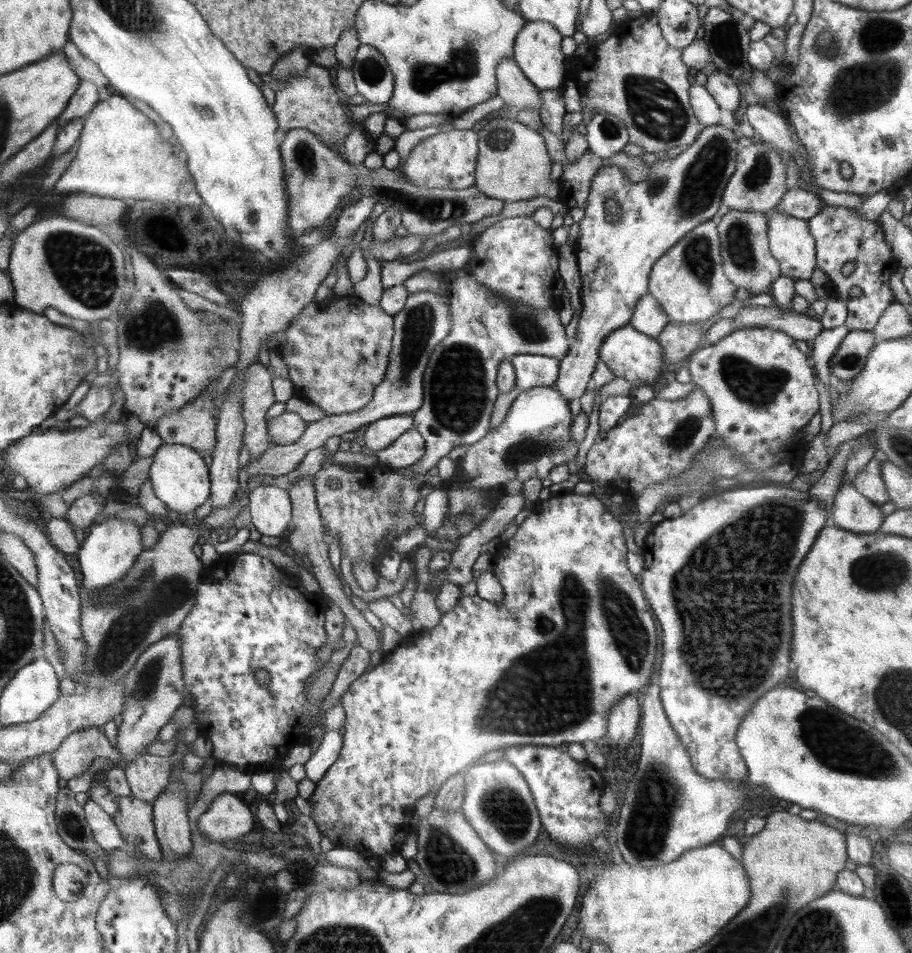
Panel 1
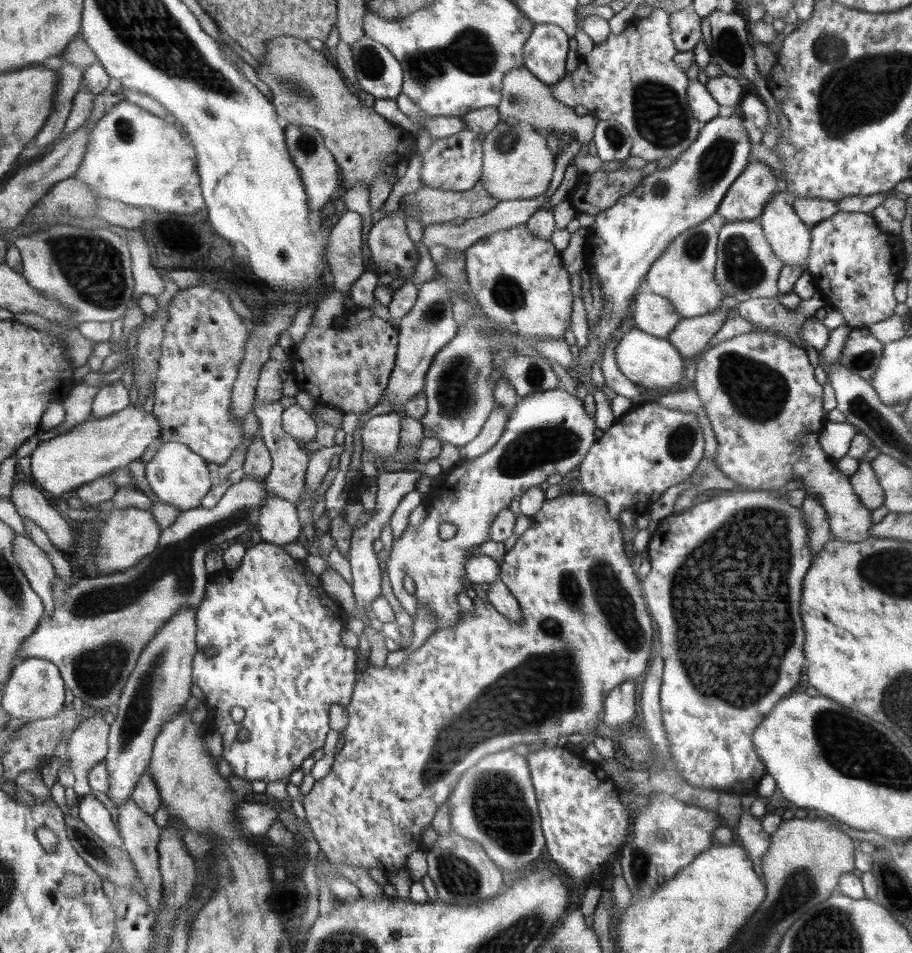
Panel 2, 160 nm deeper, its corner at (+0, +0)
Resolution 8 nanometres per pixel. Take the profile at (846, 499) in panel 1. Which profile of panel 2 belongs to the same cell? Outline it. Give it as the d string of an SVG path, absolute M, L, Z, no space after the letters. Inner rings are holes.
M753 330L706 348L698 358L695 390L717 440L717 467L742 490L783 492L790 480L803 481L807 494L820 497L828 514L831 539L862 542L873 526L871 510L860 502L849 477L838 470L836 461L830 459L817 442L827 421L823 409L823 386L816 381L814 366L808 360L806 350L784 337Z

